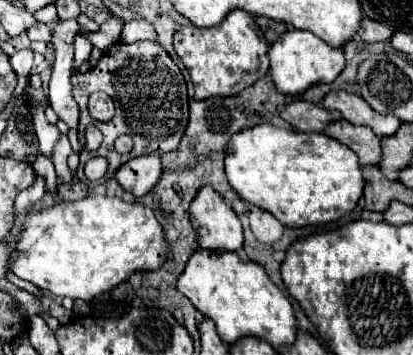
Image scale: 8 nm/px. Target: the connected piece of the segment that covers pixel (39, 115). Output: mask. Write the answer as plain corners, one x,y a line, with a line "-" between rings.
42,108
34,110
34,128
36,128
38,142
40,142
40,154
50,158
52,156
52,148
56,146
56,140
60,138
60,132
58,132
56,126
46,122

